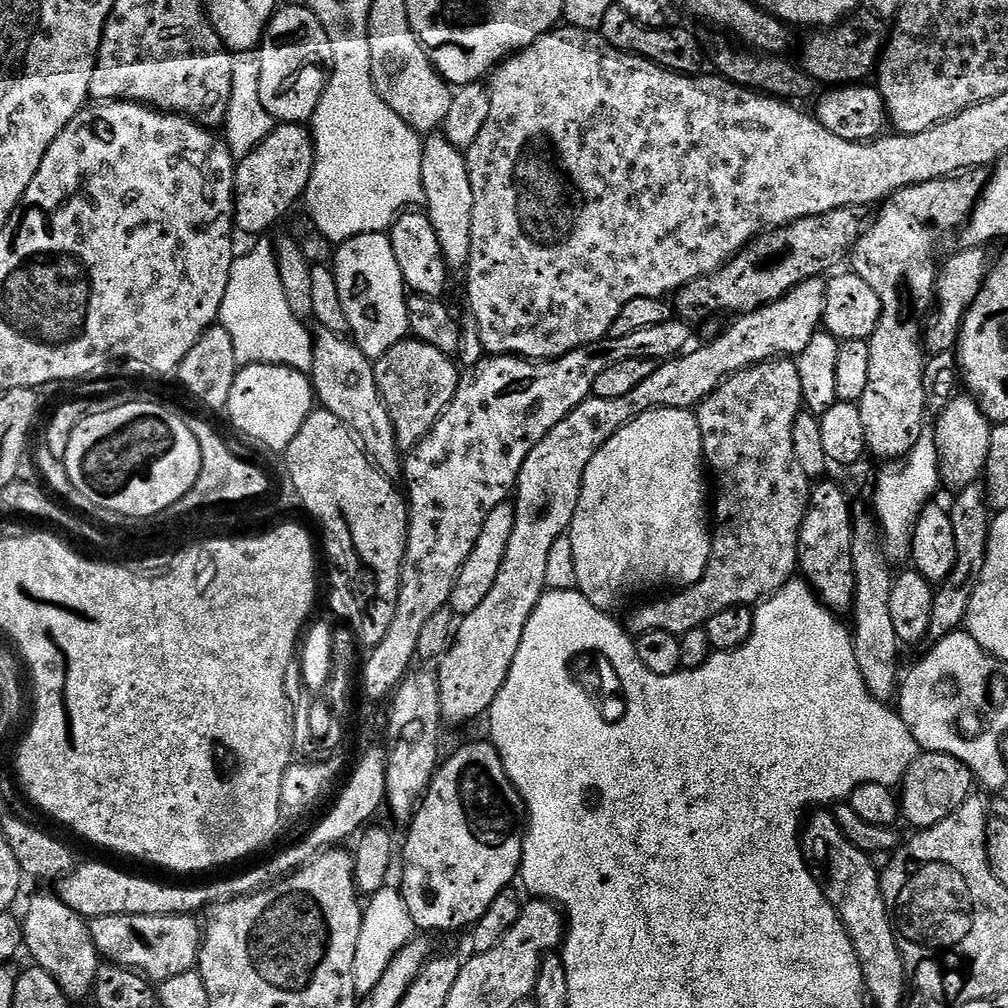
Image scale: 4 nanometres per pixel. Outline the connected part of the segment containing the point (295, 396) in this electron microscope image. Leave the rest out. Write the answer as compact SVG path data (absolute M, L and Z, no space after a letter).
M245 364L234 378L234 386L230 389L230 402L226 415L240 432L245 432L252 440L265 444L274 451L283 453L294 442L294 434L302 430L302 422L314 411L314 389L311 379L296 368L287 368L281 364Z

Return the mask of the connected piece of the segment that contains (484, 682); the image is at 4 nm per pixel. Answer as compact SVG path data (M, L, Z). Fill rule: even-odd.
M823 279L807 280L794 290L790 290L782 299L772 304L762 306L753 312L746 312L735 317L736 320L729 328L725 327L720 335L709 339L708 344L701 346L697 352L685 351L683 354L660 363L657 363L654 374L646 378L630 394L623 398L598 398L584 400L569 416L562 418L534 450L522 462L520 477L516 479L514 489L514 503L516 517L514 518L514 534L510 534L510 546L506 546L506 558L502 558L502 570L498 570L498 579L495 580L490 594L474 614L463 617L459 621L456 638L452 641L452 648L444 659L439 661L438 675L440 678L440 697L442 698L442 714L445 721L451 724L464 724L467 720L476 720L485 715L488 707L498 698L498 690L506 682L506 674L510 674L510 666L514 662L514 654L518 654L518 646L522 642L522 630L526 630L526 622L530 622L530 614L538 606L540 597L548 588L546 582L546 562L550 562L550 550L559 536L565 535L571 529L572 519L578 510L578 498L582 490L582 482L586 474L586 466L590 466L590 458L602 450L608 441L621 426L628 424L643 412L653 412L655 408L686 408L695 409L728 377L736 372L752 368L755 364L765 364L768 360L777 358L795 358L810 343L810 338L821 331L826 306L827 283Z

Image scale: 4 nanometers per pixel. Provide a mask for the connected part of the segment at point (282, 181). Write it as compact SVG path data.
M283 122L277 123L272 133L269 134L267 138L265 138L262 143L257 146L254 151L249 153L247 157L241 159L239 163L236 165L236 223L235 227L237 229L240 228L245 232L248 236L256 236L252 238L260 238L263 232L268 232L272 227L275 226L276 223L279 222L280 219L283 218L284 215L287 214L288 211L291 210L292 207L295 206L296 203L301 203L302 197L307 193L308 183L310 182L310 174L314 170L314 162L316 161L316 146L312 143L312 133L309 131L304 124L285 124Z

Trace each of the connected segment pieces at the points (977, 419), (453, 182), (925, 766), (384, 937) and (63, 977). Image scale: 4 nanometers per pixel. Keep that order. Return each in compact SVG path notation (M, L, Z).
M956 394L939 409L936 420L936 449L940 459L940 478L952 490L959 490L977 483L983 477L984 467L990 454L990 438L994 427L986 413L971 395Z
M437 130L423 137L422 186L423 203L428 203L426 215L438 234L438 242L448 262L449 269L463 269L470 258L470 226L474 222L474 186L470 186L467 155L450 143L443 131Z
M921 751L920 756L902 777L901 788L898 788L898 799L903 819L913 824L913 829L933 828L942 818L950 818L962 802L974 792L974 777L969 768L958 758L941 752Z
M385 886L369 895L363 905L362 930L358 934L358 951L354 954L354 982L356 995L360 998L368 996L370 990L378 986L394 954L398 954L398 950L402 950L402 946L406 946L418 932L414 918L410 918L403 891L392 887Z
M52 893L36 895L24 913L22 923L25 949L35 959L35 965L54 977L69 997L89 997L95 989L100 955L87 919Z

